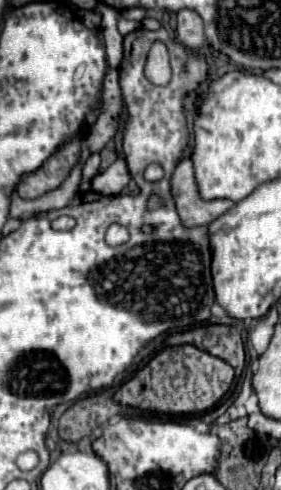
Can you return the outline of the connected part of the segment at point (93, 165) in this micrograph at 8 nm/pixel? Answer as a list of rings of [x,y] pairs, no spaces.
[[[91,154],[89,158],[87,158],[87,164],[85,164],[85,168],[83,168],[83,180],[81,180],[81,190],[83,192],[87,192],[89,190],[89,180],[97,174],[97,170],[99,170],[99,154]]]

